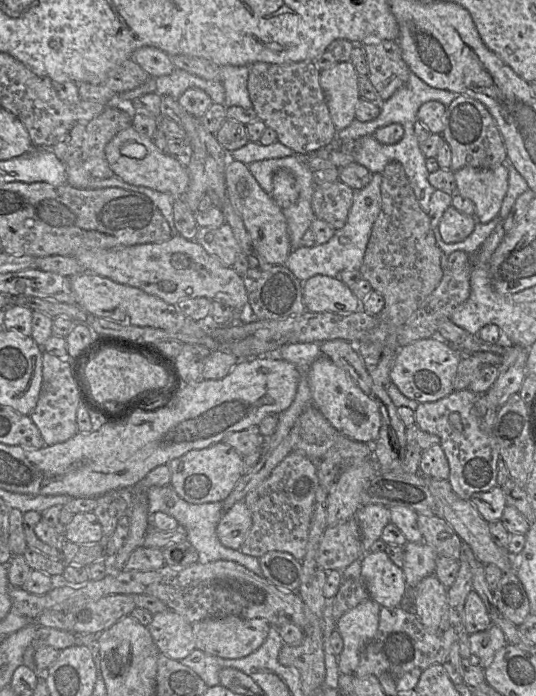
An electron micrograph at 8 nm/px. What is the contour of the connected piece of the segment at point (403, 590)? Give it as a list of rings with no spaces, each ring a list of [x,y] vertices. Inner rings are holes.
[[[365,552],[360,559],[361,579],[365,582],[370,599],[381,607],[400,607],[410,591],[403,570],[382,552]]]

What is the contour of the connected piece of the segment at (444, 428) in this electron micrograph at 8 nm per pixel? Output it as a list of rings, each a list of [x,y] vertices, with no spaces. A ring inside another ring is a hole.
[[[470,389],[453,391],[448,396],[427,403],[419,403],[414,411],[415,424],[424,432],[440,438],[449,463],[448,482],[462,499],[469,500],[478,492],[487,492],[497,486],[497,461],[500,458],[495,438],[483,431],[475,415],[478,395]]]

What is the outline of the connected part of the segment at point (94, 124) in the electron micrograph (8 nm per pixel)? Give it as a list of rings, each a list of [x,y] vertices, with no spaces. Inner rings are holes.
[[[131,106],[127,110],[107,107],[86,124],[81,164],[93,178],[117,177],[106,160],[105,148],[117,133],[132,126],[133,115]]]

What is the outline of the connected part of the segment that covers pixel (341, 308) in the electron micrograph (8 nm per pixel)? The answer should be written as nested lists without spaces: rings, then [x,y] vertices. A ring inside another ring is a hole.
[[[315,275],[302,284],[306,311],[349,314],[361,309],[362,302],[339,277]]]

